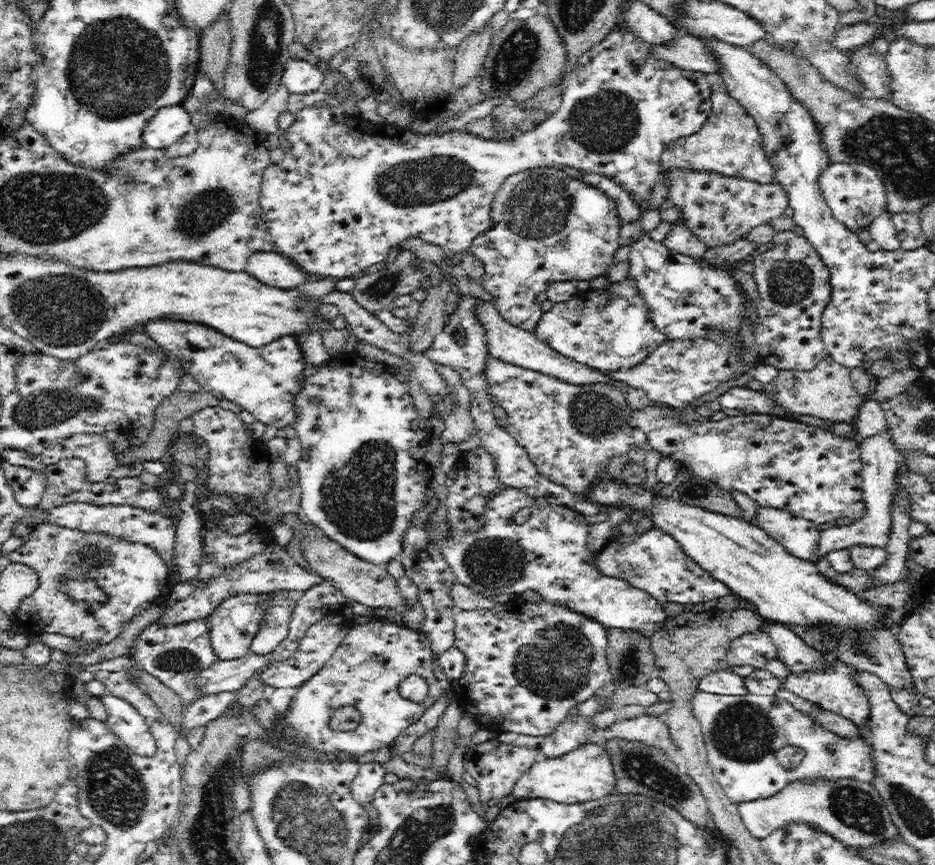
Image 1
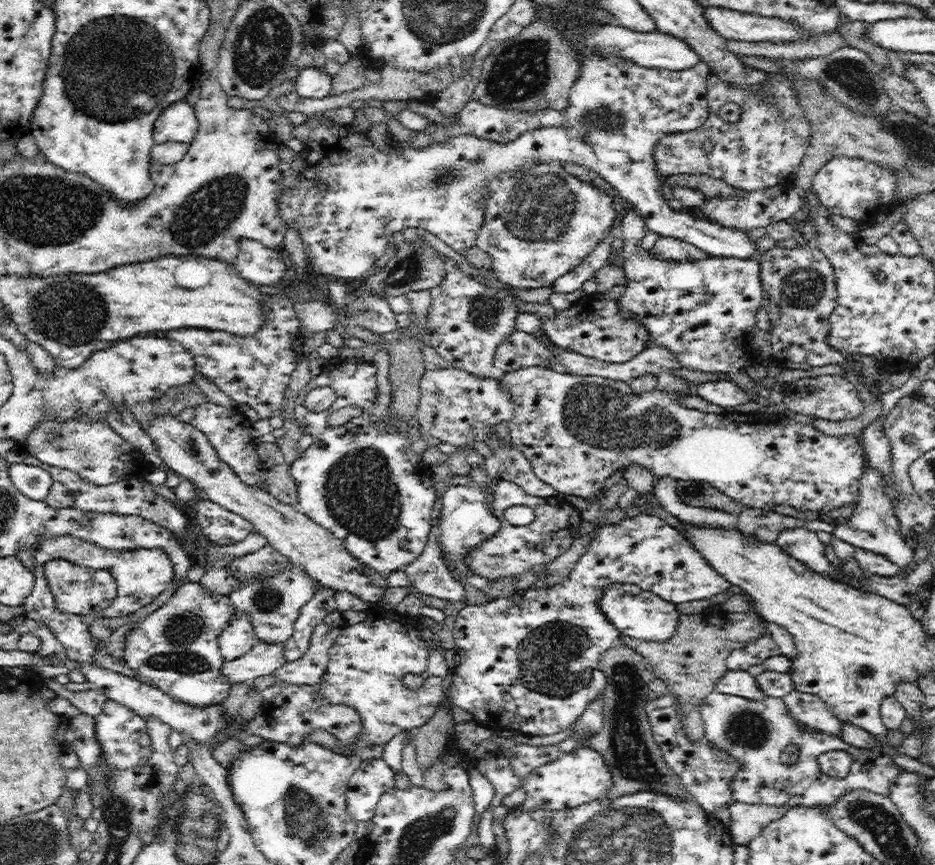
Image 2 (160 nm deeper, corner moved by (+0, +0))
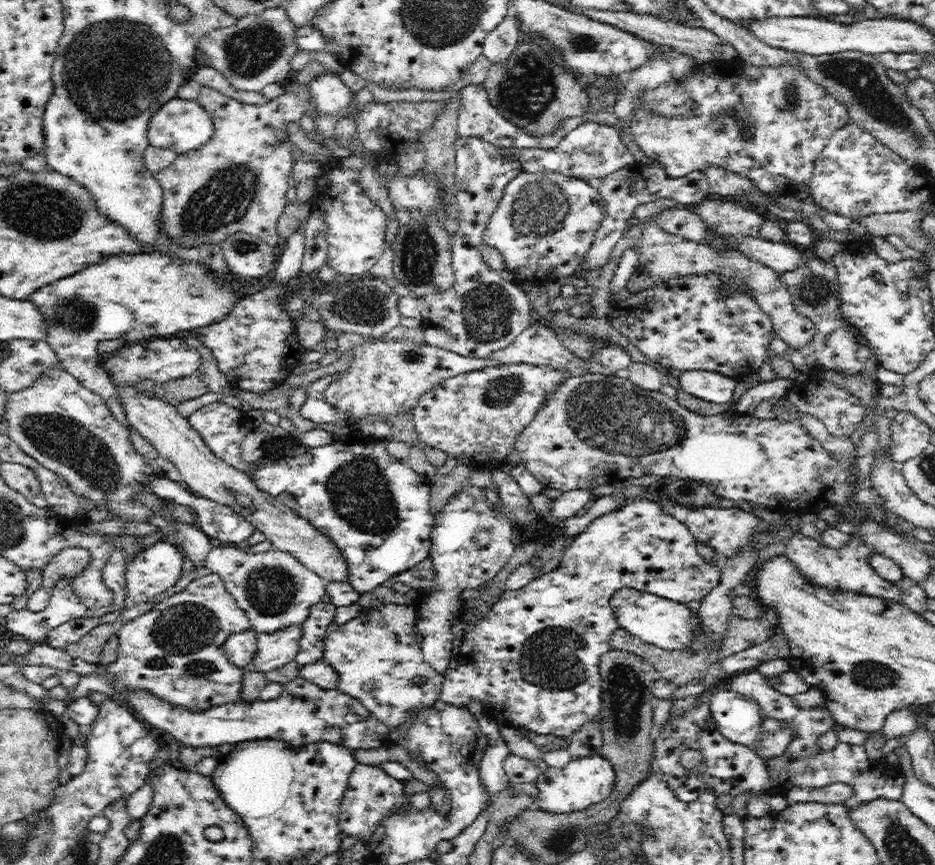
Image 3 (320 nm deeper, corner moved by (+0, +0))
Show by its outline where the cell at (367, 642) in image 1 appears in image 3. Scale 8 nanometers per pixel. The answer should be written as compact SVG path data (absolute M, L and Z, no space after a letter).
M384 604L382 606L376 606L376 608L368 608L364 609L357 617L352 620L340 624L335 625L331 630L327 633L326 638L323 640L323 658L329 662L329 666L336 671L337 675L337 690L355 698L364 708L370 713L372 718L375 718L378 722L381 722L385 726L385 728L389 728L390 731L394 730L394 728L398 728L400 724L404 724L406 720L408 720L408 716L412 716L414 714L414 718L422 712L422 710L426 710L430 708L430 706L434 706L434 702L440 699L442 685L444 684L445 674L439 674L434 671L432 667L428 665L428 663L424 660L423 652L421 649L421 644L418 644L416 641L416 606L408 605L408 604Z

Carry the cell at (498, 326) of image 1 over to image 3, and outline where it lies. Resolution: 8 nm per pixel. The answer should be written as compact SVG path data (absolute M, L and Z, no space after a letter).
M372 339L360 345L355 345L352 349L354 349L352 366L344 371L344 374L341 374L341 378L337 382L327 387L324 392L324 401L335 408L348 410L359 418L364 418L368 414L382 414L389 422L392 414L404 412L407 408L413 410L424 392L432 390L436 384L446 382L446 379L452 378L452 376L482 368L500 368L500 366L504 366L504 363L496 361L494 357L487 359L463 357L448 350L434 348L425 341L418 345L408 341L408 339L388 341Z

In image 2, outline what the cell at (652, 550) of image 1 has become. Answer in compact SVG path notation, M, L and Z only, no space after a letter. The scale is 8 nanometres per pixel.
M639 510L639 513L630 518L627 516L624 520L618 522L618 524L612 524L608 526L597 525L596 538L594 542L588 546L588 552L584 554L582 558L576 564L574 572L562 582L562 584L556 584L556 586L547 585L545 588L529 588L526 591L517 591L509 597L499 598L491 600L490 602L482 603L481 605L466 605L458 614L452 628L452 638L454 638L455 651L460 657L460 667L456 671L454 676L454 682L452 682L452 690L450 690L450 698L452 698L452 704L460 706L460 708L467 710L472 714L474 722L479 724L480 728L490 728L495 734L502 732L502 730L511 730L514 734L522 733L526 735L551 735L557 732L565 730L570 723L576 723L578 717L583 713L583 710L588 706L588 703L604 691L606 688L606 675L600 667L600 658L602 654L606 652L613 642L620 636L619 630L609 622L609 620L600 612L599 606L597 606L597 600L601 595L601 590L608 583L628 583L632 585L638 585L644 590L648 590L656 594L665 600L666 602L672 602L673 604L680 604L681 602L690 602L690 600L700 600L706 598L712 598L716 594L722 594L726 590L731 590L732 585L720 574L718 574L702 557L699 552L696 552L692 548L692 545L685 540L685 536L680 534L676 528L669 526L661 520L658 516L654 516L650 512Z

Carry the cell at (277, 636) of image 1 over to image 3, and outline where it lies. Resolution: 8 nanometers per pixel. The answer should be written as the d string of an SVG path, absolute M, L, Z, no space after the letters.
M215 543L201 566L221 576L230 596L246 613L249 626L259 634L300 626L308 616L310 607L320 602L320 597L326 592L317 574L302 566L291 554L278 550L254 553L250 548L246 550Z

